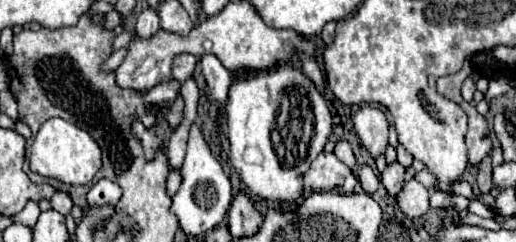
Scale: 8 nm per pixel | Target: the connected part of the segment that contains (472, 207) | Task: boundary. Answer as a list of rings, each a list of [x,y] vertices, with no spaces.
[[[472,195],[470,198],[470,204],[467,208],[468,212],[473,213],[475,215],[481,216],[483,218],[494,218],[496,214],[494,211],[486,208],[477,198]]]

